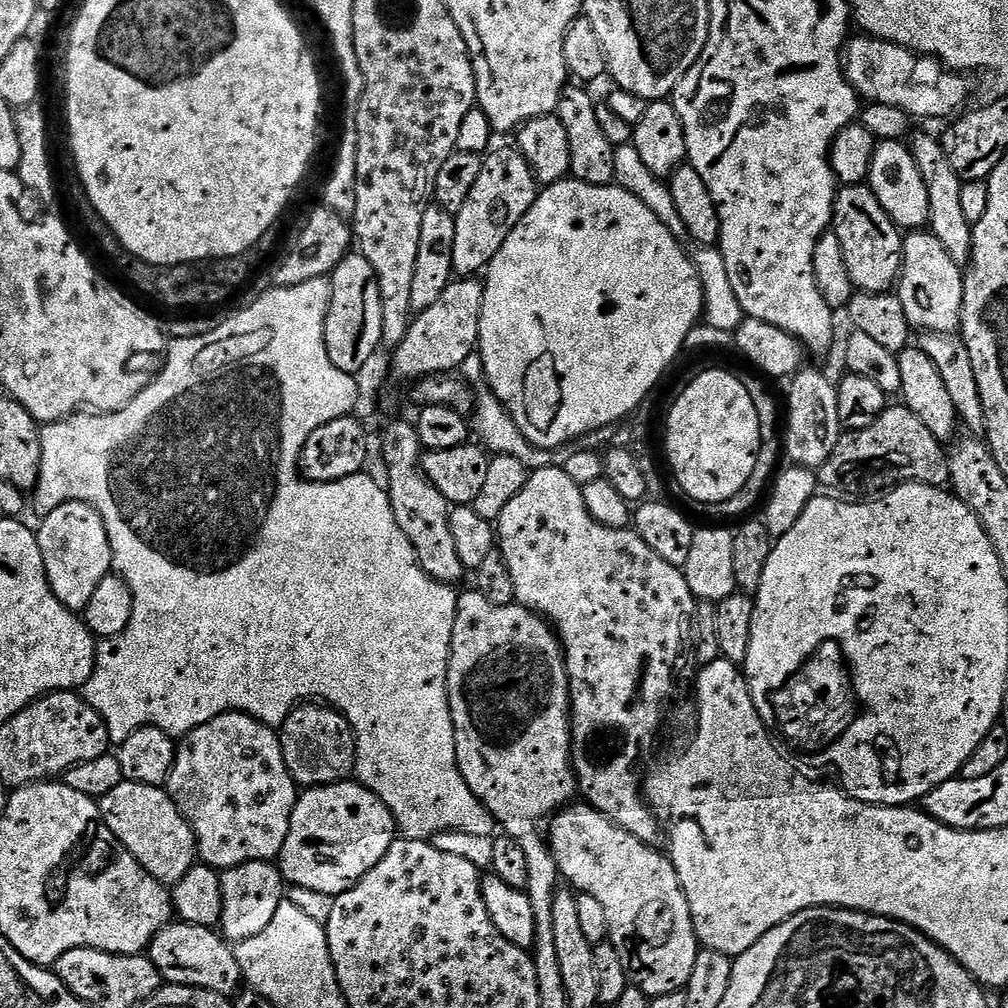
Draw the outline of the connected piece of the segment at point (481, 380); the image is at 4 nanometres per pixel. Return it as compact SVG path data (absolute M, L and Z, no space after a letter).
M478 352L473 353L470 358L466 358L466 361L462 363L460 367L460 374L463 376L464 380L471 385L473 392L476 393L476 409L473 412L472 422L475 431L477 428L481 436L481 438L479 437L481 443L491 453L516 457L522 466L526 466L529 472L533 472L538 469L563 468L567 462L570 462L570 459L574 458L575 454L584 450L581 441L564 443L562 446L552 449L537 447L531 444L529 440L526 439L525 435L518 430L518 426L512 416L505 410L504 404L489 386L485 378L484 363Z

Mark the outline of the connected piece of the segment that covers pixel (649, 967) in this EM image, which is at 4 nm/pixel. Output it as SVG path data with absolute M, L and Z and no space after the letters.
M573 802L555 813L547 825L546 839L549 848L552 849L552 857L556 859L556 865L560 870L561 877L563 877L567 883L569 880L569 882L573 884L571 887L575 889L577 893L585 892L586 894L590 894L590 898L594 898L606 909L604 917L608 923L608 940L614 946L614 950L618 950L618 958L622 958L622 966L626 970L629 981L642 989L649 998L661 996L662 994L670 994L671 992L679 992L687 988L690 982L690 970L694 970L694 962L696 961L696 956L700 953L702 945L700 941L696 939L696 931L694 930L694 922L692 921L692 908L688 904L684 887L680 884L680 879L674 870L671 859L669 859L663 851L661 851L662 853L656 852L660 850L657 850L653 845L642 843L637 836L630 834L630 830L626 830L622 826L615 824L610 817L606 814L602 814L597 808L592 807L592 805L587 802Z

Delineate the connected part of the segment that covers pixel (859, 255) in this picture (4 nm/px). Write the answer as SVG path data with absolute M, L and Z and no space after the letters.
M867 183L841 187L832 207L831 227L842 242L846 254L846 270L850 270L853 285L861 292L886 292L899 281L904 261L902 229L882 210L882 202L874 198Z

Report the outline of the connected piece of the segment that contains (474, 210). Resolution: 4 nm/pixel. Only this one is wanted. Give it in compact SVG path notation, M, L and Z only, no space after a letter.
M509 146L500 148L497 152L489 151L484 156L482 174L478 174L478 182L474 182L462 210L454 213L456 229L453 273L460 278L472 278L483 273L494 254L498 254L502 242L506 242L506 238L514 230L514 226L518 226L518 222L522 222L530 206L534 206L537 195L536 176L519 150Z

